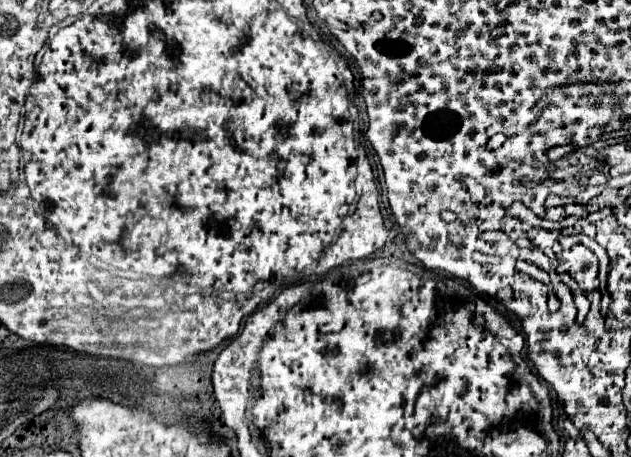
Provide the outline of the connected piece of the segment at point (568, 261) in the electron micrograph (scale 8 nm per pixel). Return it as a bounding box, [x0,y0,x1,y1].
[558,244,599,281]

